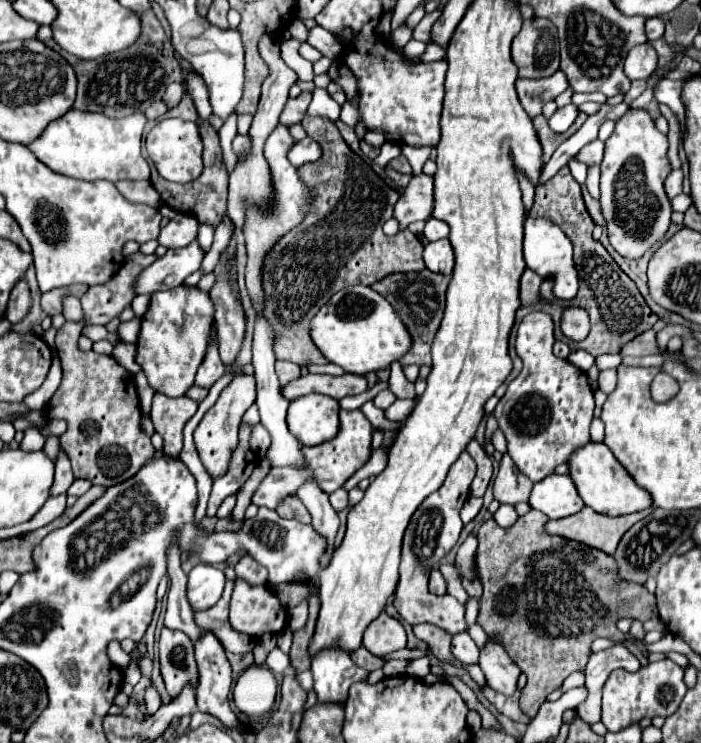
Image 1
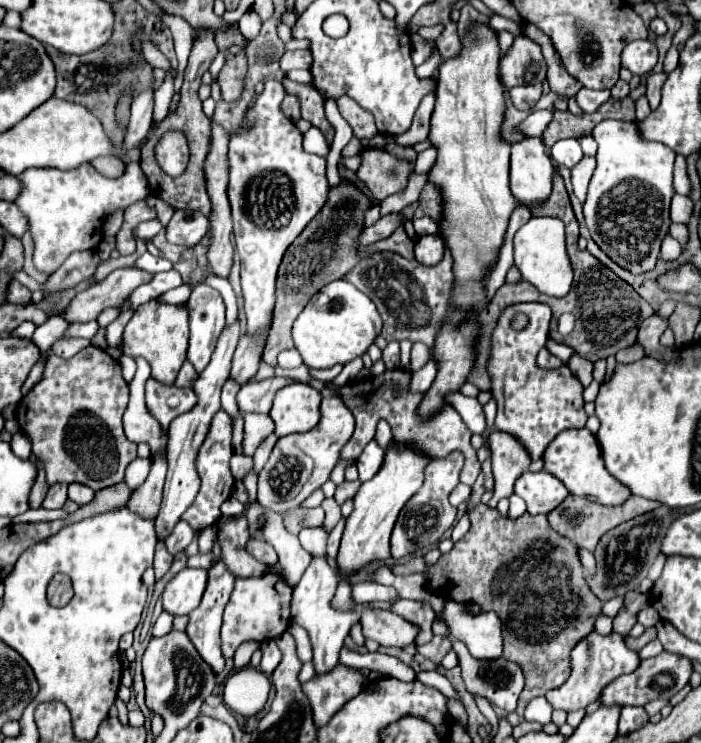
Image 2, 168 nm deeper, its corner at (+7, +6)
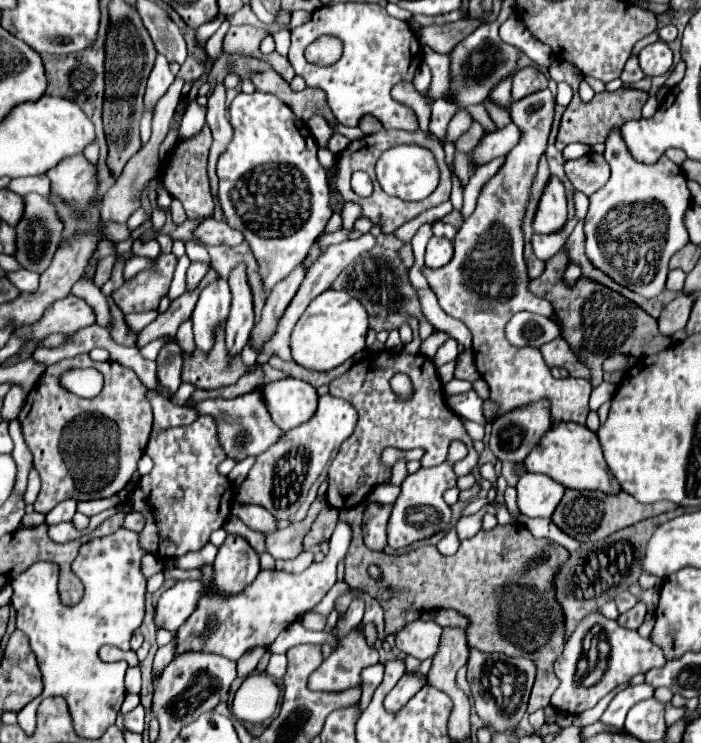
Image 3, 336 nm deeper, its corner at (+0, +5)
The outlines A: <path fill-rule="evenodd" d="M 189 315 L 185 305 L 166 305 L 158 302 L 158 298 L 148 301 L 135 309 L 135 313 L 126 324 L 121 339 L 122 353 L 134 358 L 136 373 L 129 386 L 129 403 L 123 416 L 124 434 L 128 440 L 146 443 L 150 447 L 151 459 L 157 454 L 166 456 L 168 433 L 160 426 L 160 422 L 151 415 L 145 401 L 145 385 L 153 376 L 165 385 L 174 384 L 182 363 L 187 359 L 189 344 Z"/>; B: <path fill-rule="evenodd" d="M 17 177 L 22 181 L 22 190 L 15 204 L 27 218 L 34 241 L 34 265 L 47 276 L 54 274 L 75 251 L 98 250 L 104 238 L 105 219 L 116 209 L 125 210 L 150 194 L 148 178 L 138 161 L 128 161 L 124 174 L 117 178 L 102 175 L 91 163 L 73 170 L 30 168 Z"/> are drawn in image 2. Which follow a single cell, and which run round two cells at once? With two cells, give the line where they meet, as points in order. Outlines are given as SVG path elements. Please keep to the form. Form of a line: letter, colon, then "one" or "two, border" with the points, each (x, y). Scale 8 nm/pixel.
A: two, border (134, 358), (142, 357), (150, 366), (151, 375)
B: one

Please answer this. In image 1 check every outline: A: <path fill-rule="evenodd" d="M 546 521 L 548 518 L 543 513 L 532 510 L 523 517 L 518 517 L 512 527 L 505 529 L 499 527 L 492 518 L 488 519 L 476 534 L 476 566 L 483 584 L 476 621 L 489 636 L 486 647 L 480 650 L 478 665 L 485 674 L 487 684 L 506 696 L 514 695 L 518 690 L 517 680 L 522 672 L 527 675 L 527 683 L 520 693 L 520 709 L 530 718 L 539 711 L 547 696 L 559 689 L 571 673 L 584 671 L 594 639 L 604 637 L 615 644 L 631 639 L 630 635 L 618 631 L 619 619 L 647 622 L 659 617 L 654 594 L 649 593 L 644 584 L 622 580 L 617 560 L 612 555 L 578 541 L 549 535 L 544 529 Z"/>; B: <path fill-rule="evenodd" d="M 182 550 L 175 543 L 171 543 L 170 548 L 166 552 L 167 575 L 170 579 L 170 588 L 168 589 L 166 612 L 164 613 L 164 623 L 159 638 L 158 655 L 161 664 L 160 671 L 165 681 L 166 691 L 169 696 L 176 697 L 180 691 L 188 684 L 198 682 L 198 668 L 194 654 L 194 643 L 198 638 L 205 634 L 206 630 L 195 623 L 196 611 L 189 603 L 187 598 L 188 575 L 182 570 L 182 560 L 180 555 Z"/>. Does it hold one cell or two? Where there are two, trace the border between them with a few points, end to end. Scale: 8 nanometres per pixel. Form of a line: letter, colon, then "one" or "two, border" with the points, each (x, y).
A: two, border (489, 637), (493, 637), (502, 646), (510, 659), (522, 671)
B: two, border (164, 627), (180, 629), (193, 643)

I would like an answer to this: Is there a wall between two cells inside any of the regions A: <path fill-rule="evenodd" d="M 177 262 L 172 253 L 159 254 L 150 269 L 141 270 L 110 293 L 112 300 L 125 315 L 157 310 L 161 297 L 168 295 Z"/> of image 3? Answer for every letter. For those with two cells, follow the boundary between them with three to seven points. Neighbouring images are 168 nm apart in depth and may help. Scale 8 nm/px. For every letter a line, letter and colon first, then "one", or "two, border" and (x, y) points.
A: one

